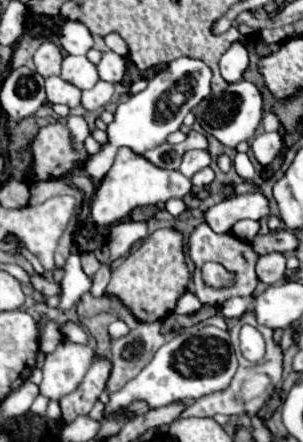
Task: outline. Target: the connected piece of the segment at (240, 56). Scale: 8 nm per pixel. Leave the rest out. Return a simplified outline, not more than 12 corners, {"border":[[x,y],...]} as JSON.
{"border":[[242,42],[220,58],[226,82],[242,80],[248,68],[248,52]]}

